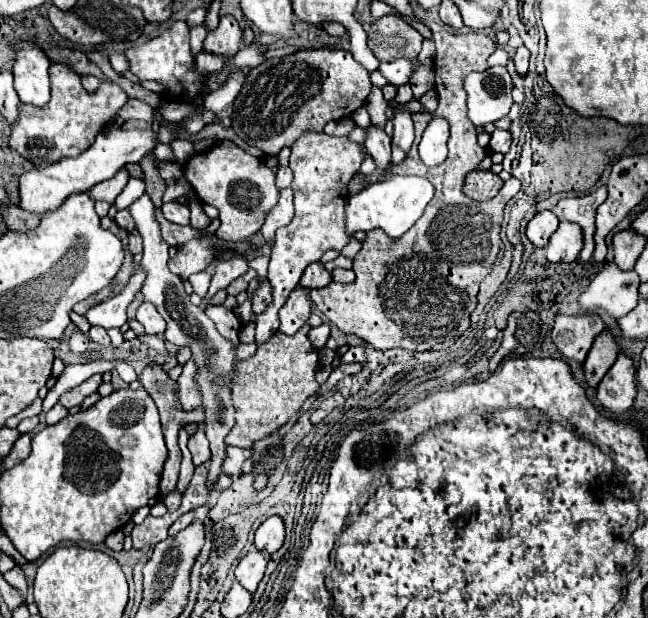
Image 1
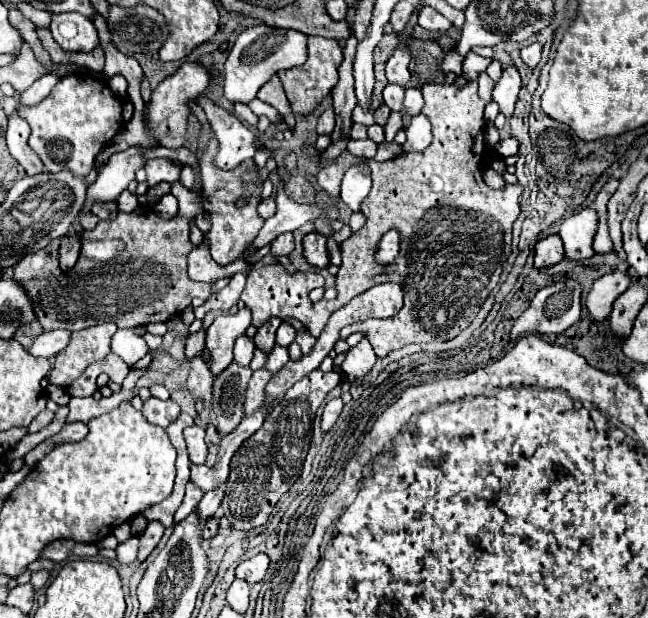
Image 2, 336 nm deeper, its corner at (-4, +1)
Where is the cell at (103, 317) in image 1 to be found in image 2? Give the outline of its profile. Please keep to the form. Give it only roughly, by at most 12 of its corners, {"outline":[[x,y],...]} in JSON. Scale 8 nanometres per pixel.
{"outline":[[67,329],[47,331],[27,349],[53,359],[71,339]]}

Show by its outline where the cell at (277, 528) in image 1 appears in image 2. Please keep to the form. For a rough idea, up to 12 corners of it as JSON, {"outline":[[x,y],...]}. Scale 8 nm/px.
{"outline":[[257,553],[237,565],[235,575],[259,583],[269,569],[269,557]]}

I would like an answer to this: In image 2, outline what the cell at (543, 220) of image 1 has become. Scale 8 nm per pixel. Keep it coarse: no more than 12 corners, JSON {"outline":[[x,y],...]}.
{"outline":[[559,235],[539,239],[535,267],[551,267],[563,259]]}

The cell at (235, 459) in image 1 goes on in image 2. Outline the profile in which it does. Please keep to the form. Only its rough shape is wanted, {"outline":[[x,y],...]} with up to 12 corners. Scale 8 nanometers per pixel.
{"outline":[[223,487],[211,489],[197,505],[201,519],[209,519],[221,505]]}

